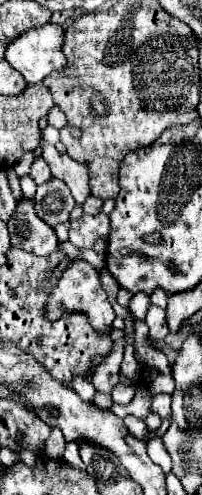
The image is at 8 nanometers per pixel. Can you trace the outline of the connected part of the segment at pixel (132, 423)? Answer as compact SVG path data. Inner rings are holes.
M127 415L123 421L125 421L127 429L129 429L135 437L145 439L145 441L149 441L151 437L161 437L161 435L169 429L169 425L171 425L171 417L167 417L167 419L163 421L163 427L161 427L161 429L157 429L157 431L149 431L149 429L147 429L147 425L145 425L145 421L141 421L141 419L133 417L133 415Z

